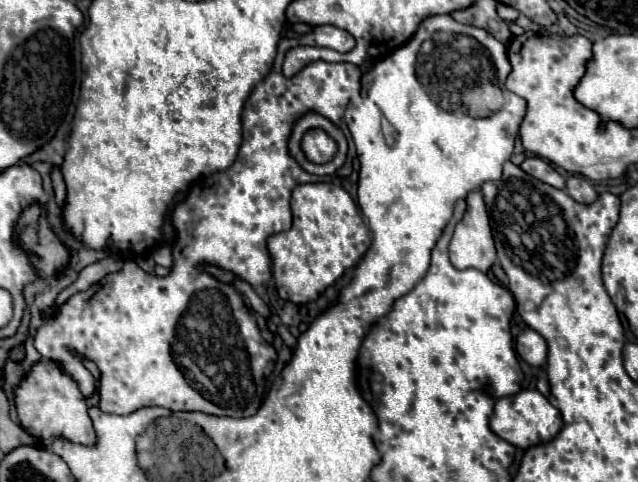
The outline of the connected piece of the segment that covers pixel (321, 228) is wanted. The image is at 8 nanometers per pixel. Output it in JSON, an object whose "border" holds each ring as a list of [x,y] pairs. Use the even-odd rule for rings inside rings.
{"border":[[[332,182],[297,185],[291,197],[291,209],[293,209],[293,227],[287,233],[271,235],[267,239],[267,251],[271,255],[271,273],[279,297],[293,303],[307,303],[317,299],[319,293],[323,293],[329,285],[333,285],[347,269],[355,267],[369,249],[371,239],[369,239],[369,229],[359,213],[359,207],[341,185]]]}

